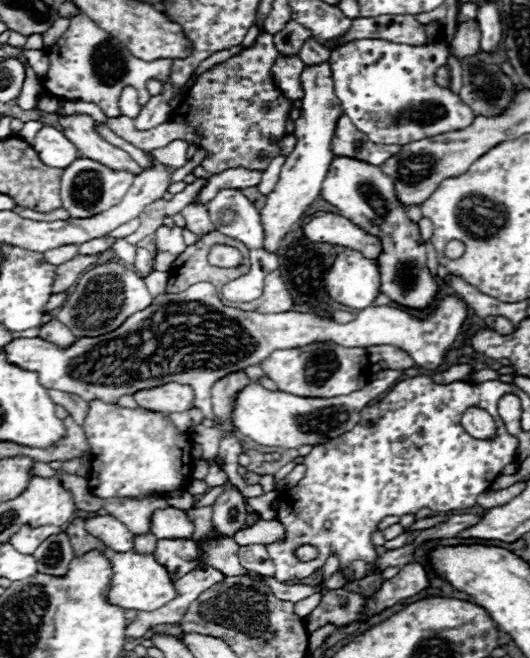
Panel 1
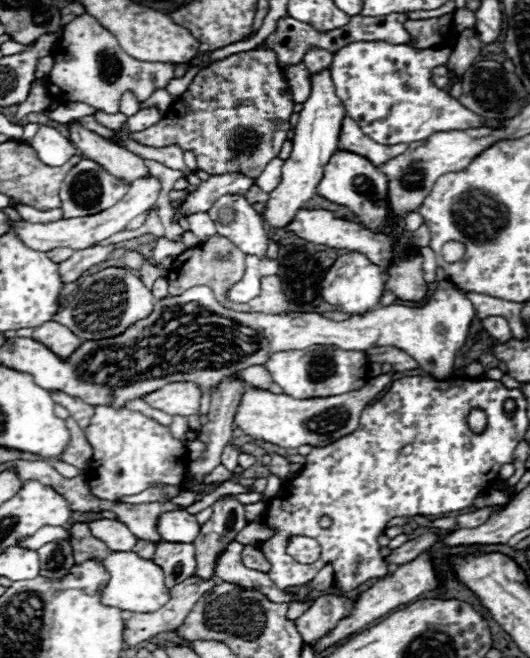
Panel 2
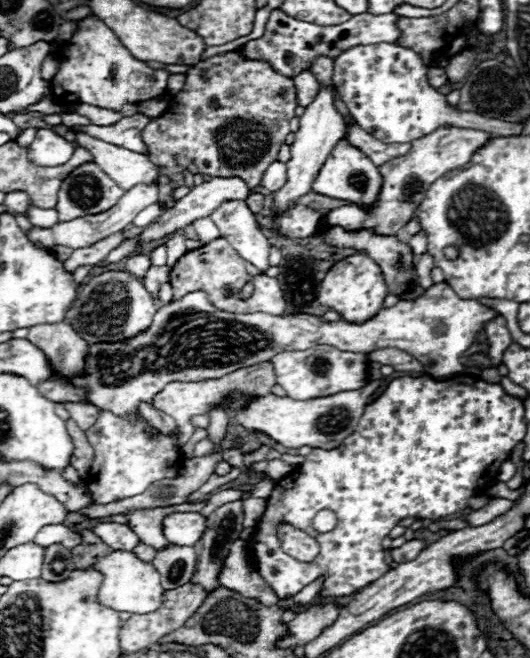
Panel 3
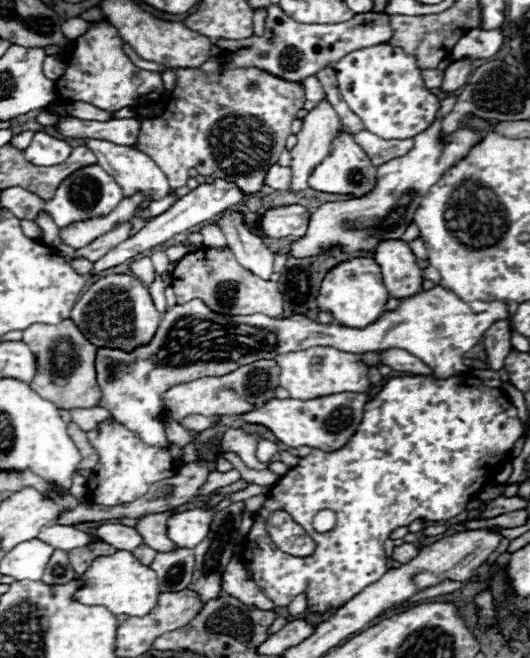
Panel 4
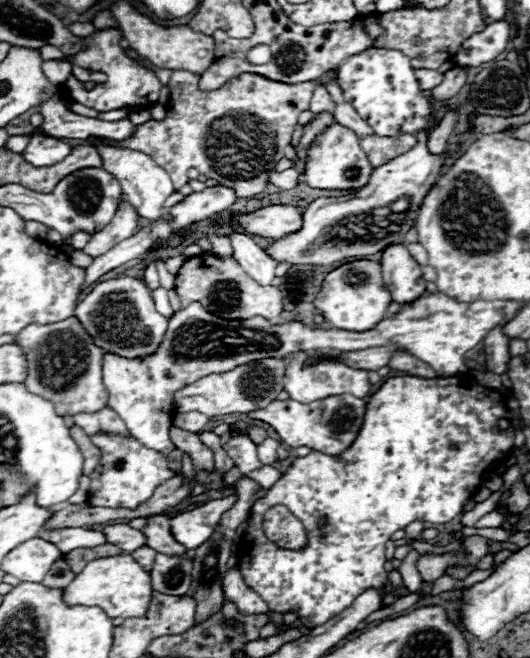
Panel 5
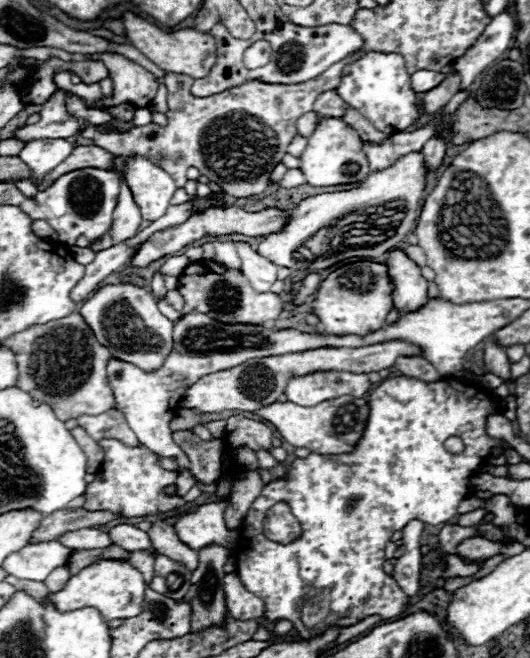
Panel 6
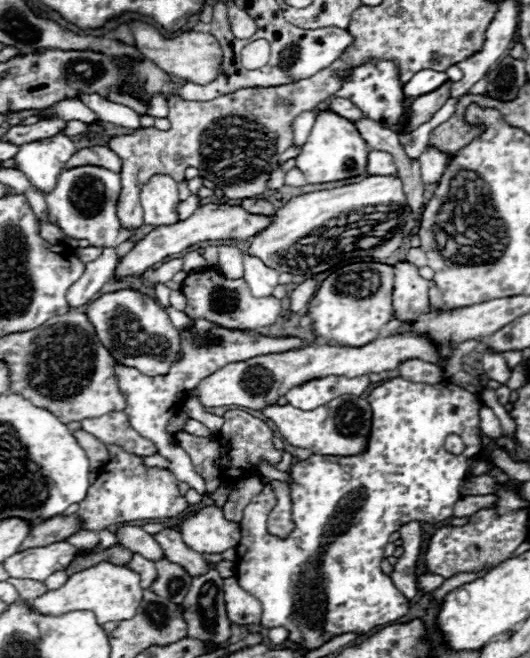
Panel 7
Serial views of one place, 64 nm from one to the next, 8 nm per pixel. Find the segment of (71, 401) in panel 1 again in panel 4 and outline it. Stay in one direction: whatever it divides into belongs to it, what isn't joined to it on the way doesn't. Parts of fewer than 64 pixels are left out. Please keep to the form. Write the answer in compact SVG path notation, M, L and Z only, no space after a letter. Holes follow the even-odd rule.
M90 408L90 410L72 410L72 422L78 424L84 432L94 430L100 422L114 420L114 416L106 408Z

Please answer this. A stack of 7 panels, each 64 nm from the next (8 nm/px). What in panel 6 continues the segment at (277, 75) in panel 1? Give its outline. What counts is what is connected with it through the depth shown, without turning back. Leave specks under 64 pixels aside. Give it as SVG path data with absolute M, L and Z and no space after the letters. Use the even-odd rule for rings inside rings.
M324 92L316 102L314 102L314 112L320 116L336 116L342 118L346 114L348 104L336 94L336 92Z

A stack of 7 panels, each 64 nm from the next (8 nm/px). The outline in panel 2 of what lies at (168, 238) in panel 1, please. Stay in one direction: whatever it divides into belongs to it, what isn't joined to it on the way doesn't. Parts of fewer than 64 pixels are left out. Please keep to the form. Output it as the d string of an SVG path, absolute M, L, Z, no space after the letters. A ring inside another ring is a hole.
M162 236L162 238L156 240L156 246L152 250L151 260L156 264L156 262L162 262L166 256L170 256L170 254L182 254L184 250L186 250L186 246L182 242L176 244L176 242L170 242L170 240L166 240Z

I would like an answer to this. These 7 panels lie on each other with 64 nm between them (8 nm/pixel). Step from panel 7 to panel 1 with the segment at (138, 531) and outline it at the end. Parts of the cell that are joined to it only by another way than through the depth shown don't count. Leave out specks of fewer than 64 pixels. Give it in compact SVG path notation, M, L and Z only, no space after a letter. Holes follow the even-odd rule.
M96 516L86 520L86 530L100 538L114 552L128 552L134 546L134 534L112 516Z

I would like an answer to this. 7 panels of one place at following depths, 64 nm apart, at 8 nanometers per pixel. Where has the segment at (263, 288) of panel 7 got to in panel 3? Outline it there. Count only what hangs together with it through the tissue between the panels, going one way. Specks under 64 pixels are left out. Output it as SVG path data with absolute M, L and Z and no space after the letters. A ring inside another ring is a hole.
M244 200L224 202L224 206L220 206L220 210L216 210L216 214L212 214L210 218L216 222L220 234L230 242L238 256L242 256L262 272L270 268L268 238L262 234L254 214Z

